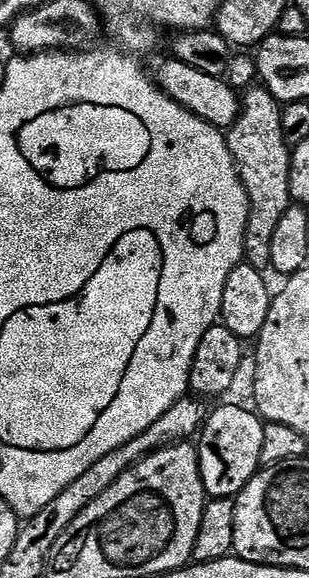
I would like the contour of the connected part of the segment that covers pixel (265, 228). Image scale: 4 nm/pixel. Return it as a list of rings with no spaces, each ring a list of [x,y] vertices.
[[[253,86],[244,93],[241,101],[241,116],[228,129],[227,139],[233,160],[237,164],[237,173],[241,175],[241,181],[245,187],[245,193],[249,196],[249,221],[245,231],[244,263],[260,270],[268,269],[271,265],[271,241],[275,230],[279,226],[279,218],[291,206],[289,191],[287,190],[287,174],[291,174],[289,154],[291,146],[285,141],[283,134],[283,118],[281,101],[277,100],[263,86]]]

